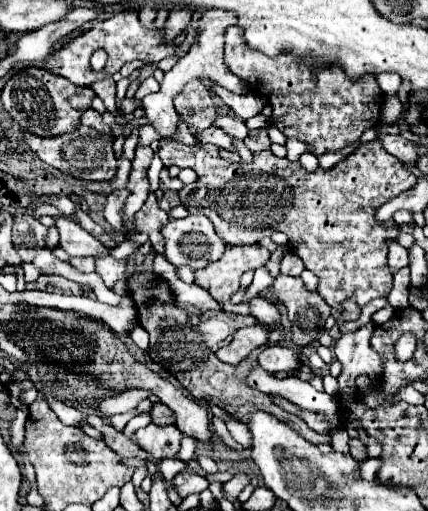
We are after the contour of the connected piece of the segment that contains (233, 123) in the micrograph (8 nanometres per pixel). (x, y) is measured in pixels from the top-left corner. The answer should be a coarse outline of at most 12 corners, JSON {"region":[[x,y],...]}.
{"region":[[216,115],[214,127],[244,139],[248,127],[238,117]]}

